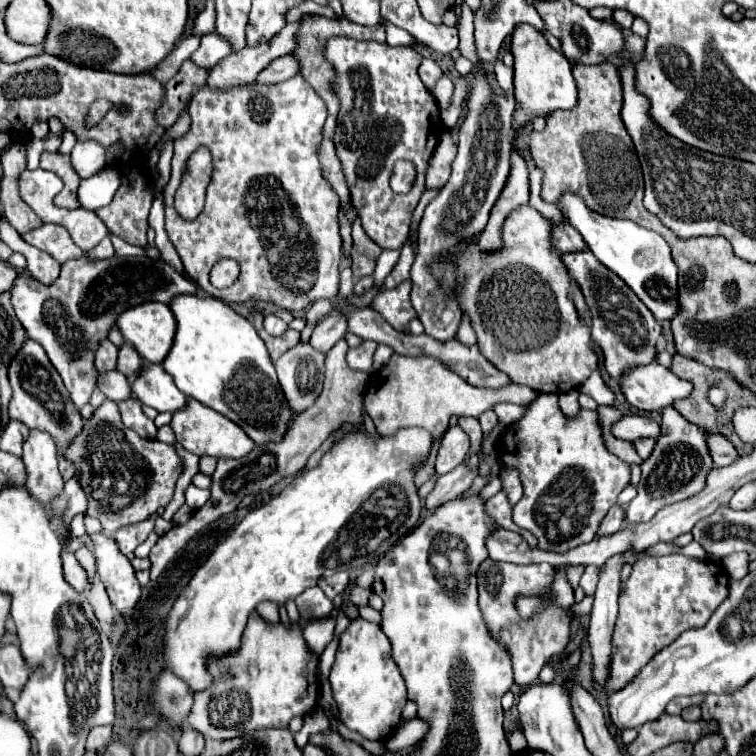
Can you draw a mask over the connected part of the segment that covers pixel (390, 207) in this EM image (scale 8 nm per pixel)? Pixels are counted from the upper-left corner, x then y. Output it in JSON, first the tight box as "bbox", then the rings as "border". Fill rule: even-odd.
{"bbox":[326,38,442,248],"border":[[[352,38],[328,40],[326,56],[336,68],[336,92],[340,96],[340,112],[338,112],[338,128],[334,134],[334,144],[342,168],[346,172],[354,210],[364,220],[364,230],[372,240],[376,240],[376,244],[380,244],[382,248],[400,248],[400,244],[404,244],[404,240],[410,234],[412,212],[420,196],[424,194],[428,160],[442,132],[440,108],[436,104],[436,98],[430,94],[430,90],[422,84],[418,76],[418,66],[422,62],[422,56],[410,46],[388,46],[388,44],[362,42]],[[396,160],[412,160],[416,164],[418,178],[408,194],[396,194],[388,186]]]}

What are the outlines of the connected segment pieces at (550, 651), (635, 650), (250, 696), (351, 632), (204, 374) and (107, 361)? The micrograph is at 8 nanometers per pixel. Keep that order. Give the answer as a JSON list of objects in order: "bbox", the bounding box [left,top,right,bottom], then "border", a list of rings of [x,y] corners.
[{"bbox":[478,558,570,686],"border":[[[492,558],[484,560],[478,568],[478,594],[480,594],[480,610],[484,612],[484,620],[488,620],[488,628],[498,640],[508,644],[512,652],[514,664],[514,680],[518,686],[530,686],[538,682],[540,670],[556,656],[564,654],[566,644],[570,642],[570,616],[562,606],[548,602],[546,610],[536,612],[532,618],[520,618],[516,610],[518,596],[550,596],[550,586],[554,582],[556,570],[550,564],[530,564],[516,566],[506,562],[494,562]]]},{"bbox":[606,554,728,692],"border":[[[682,554],[638,560],[620,596],[620,612],[612,638],[612,680],[608,680],[606,690],[616,692],[624,684],[630,684],[650,658],[672,644],[684,630],[704,626],[726,596],[728,576],[720,564]]]},{"bbox":[188,612,320,740],"border":[[[252,612],[240,648],[222,656],[214,666],[208,660],[214,682],[204,692],[194,694],[188,724],[216,740],[230,740],[260,728],[286,728],[294,716],[306,716],[316,706],[318,662],[320,656],[310,652],[298,622],[272,624]]]},{"bbox":[330,618,406,740],"border":[[[356,618],[348,626],[348,630],[340,636],[340,646],[336,652],[336,660],[330,670],[330,684],[334,692],[334,700],[340,708],[342,724],[358,734],[362,734],[366,740],[384,740],[400,722],[400,712],[406,704],[406,692],[404,692],[404,678],[400,670],[396,668],[396,662],[392,660],[392,646],[386,634],[380,630],[378,624]]]},{"bbox":[164,294,294,444],"border":[[[184,294],[176,296],[176,300],[170,302],[170,308],[176,316],[178,330],[174,338],[172,352],[164,360],[164,370],[176,380],[176,386],[190,398],[202,402],[204,406],[220,412],[234,424],[238,424],[256,444],[268,444],[268,442],[280,442],[284,440],[290,424],[294,422],[294,412],[286,402],[286,396],[280,388],[274,364],[268,356],[266,344],[256,334],[252,322],[240,314],[236,314],[228,304],[224,304],[218,298],[206,296],[206,294]]]},{"bbox":[96,340,118,374],"border":[[[104,340],[96,352],[96,368],[100,374],[106,374],[110,370],[116,370],[116,360],[118,360],[118,348],[110,342]]]}]

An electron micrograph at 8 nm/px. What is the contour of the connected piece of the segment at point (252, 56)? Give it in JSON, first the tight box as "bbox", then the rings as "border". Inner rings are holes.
{"bbox":[208,20,300,88],"border":[[[300,20],[288,22],[272,40],[256,46],[246,46],[240,52],[226,56],[208,74],[208,88],[228,88],[242,82],[252,82],[278,56],[294,52]]]}

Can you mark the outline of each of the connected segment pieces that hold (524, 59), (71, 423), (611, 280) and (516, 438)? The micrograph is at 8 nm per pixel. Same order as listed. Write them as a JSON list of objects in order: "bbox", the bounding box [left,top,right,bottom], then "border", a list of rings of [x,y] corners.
[{"bbox":[512,24,578,132],"border":[[[518,24],[512,32],[512,54],[514,54],[514,94],[518,108],[514,112],[512,130],[518,132],[532,124],[534,118],[546,118],[556,110],[570,110],[578,102],[578,88],[572,76],[572,66],[564,60],[562,52],[548,46],[546,38],[530,24]]]},{"bbox":[8,338,82,480],"border":[[[26,338],[20,352],[8,364],[8,380],[12,386],[12,398],[8,404],[10,418],[20,420],[28,428],[40,428],[40,430],[48,432],[50,436],[54,436],[54,440],[58,444],[58,462],[60,462],[58,470],[64,480],[70,480],[74,476],[74,468],[72,468],[72,464],[68,464],[68,460],[62,458],[62,450],[64,450],[64,446],[70,444],[72,438],[76,438],[80,434],[82,416],[76,410],[76,406],[72,404],[72,400],[68,400],[68,392],[64,392],[64,384],[62,384],[60,376],[54,372],[54,366],[50,364],[44,348],[36,340]]]},{"bbox":[562,252,662,380],"border":[[[592,252],[564,254],[562,260],[586,296],[586,304],[592,312],[592,342],[596,342],[602,350],[604,366],[610,378],[620,380],[628,370],[656,362],[656,342],[662,334],[662,326],[642,304],[642,300],[616,274],[604,268]]]},{"bbox":[498,394,630,552],"border":[[[540,394],[528,406],[524,418],[508,426],[498,454],[504,466],[514,466],[520,470],[520,482],[524,486],[524,496],[514,506],[514,522],[538,538],[538,548],[552,552],[568,552],[578,544],[590,542],[596,536],[596,530],[604,520],[608,508],[616,502],[622,488],[630,482],[630,468],[620,462],[620,458],[610,454],[604,444],[598,412],[580,408],[576,416],[568,418],[562,414],[558,396],[554,394]]]}]

